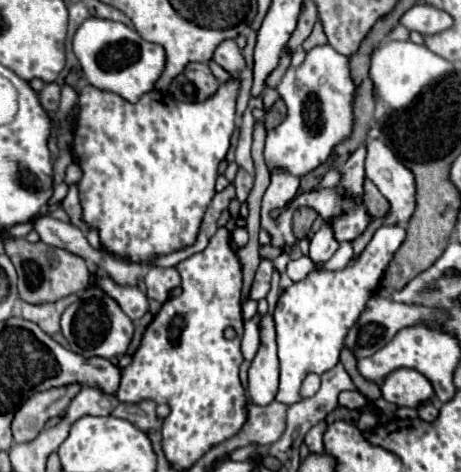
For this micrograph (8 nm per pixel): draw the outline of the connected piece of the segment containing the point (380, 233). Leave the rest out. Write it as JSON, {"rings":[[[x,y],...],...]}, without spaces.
{"rings":[[[378,227],[364,253],[346,265],[342,271],[312,271],[306,279],[288,287],[276,305],[276,343],[280,363],[279,387],[276,401],[292,405],[298,403],[300,383],[308,373],[322,375],[338,363],[340,349],[344,347],[346,333],[352,323],[362,315],[366,301],[378,291],[380,277],[386,265],[404,241],[406,231],[402,227]]]}

